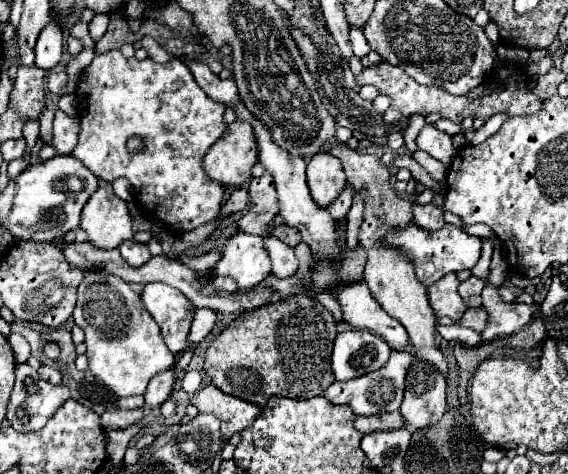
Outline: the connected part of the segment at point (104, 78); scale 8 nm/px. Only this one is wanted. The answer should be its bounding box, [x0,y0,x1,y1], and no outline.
[73,51,227,231]

